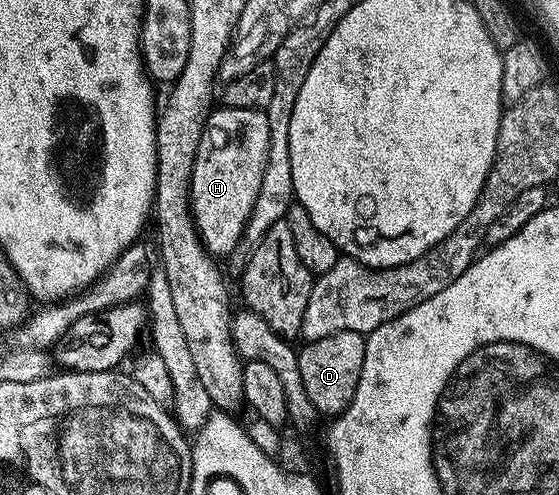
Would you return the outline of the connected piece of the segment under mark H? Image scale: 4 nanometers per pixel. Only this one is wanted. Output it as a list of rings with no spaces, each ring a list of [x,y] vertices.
[[[219,107],[212,112],[203,127],[201,143],[191,168],[191,216],[208,253],[231,253],[244,240],[247,221],[254,201],[261,191],[262,177],[269,155],[269,119],[262,109],[229,109]]]

